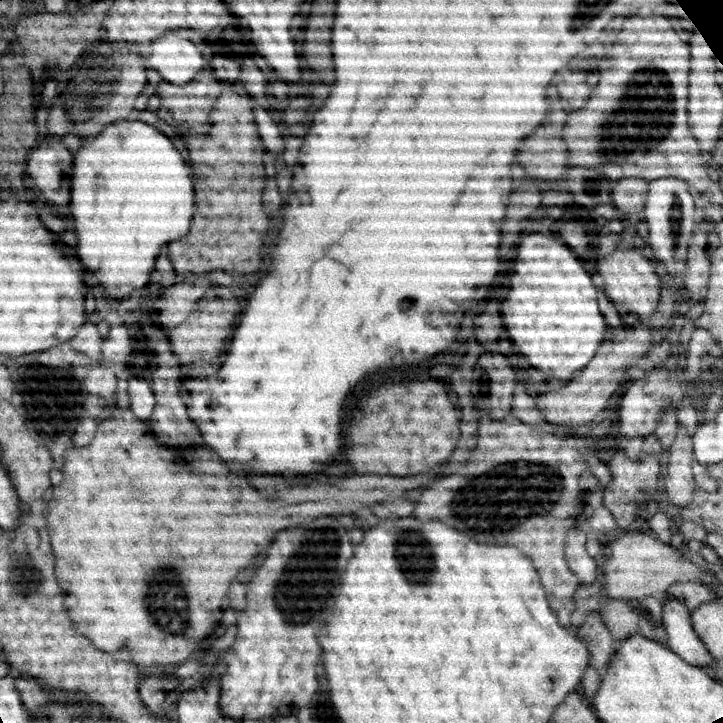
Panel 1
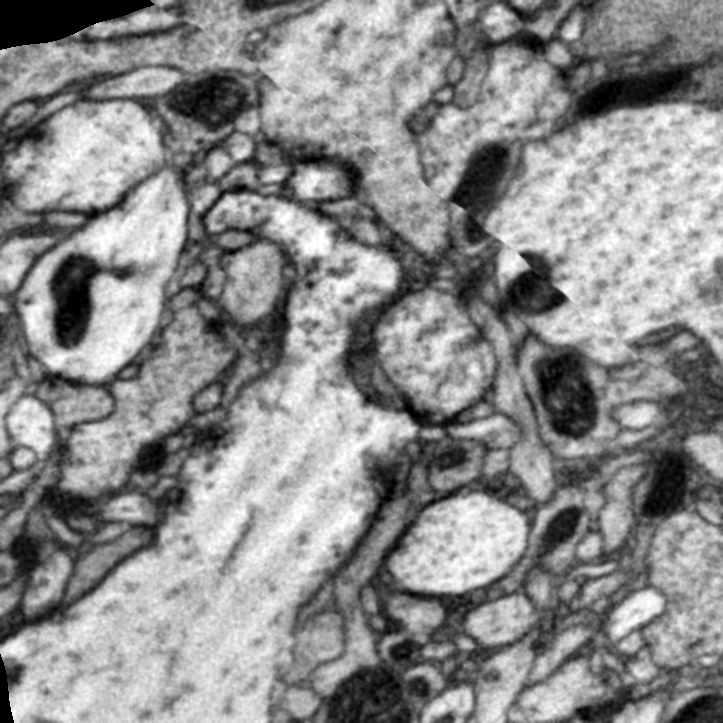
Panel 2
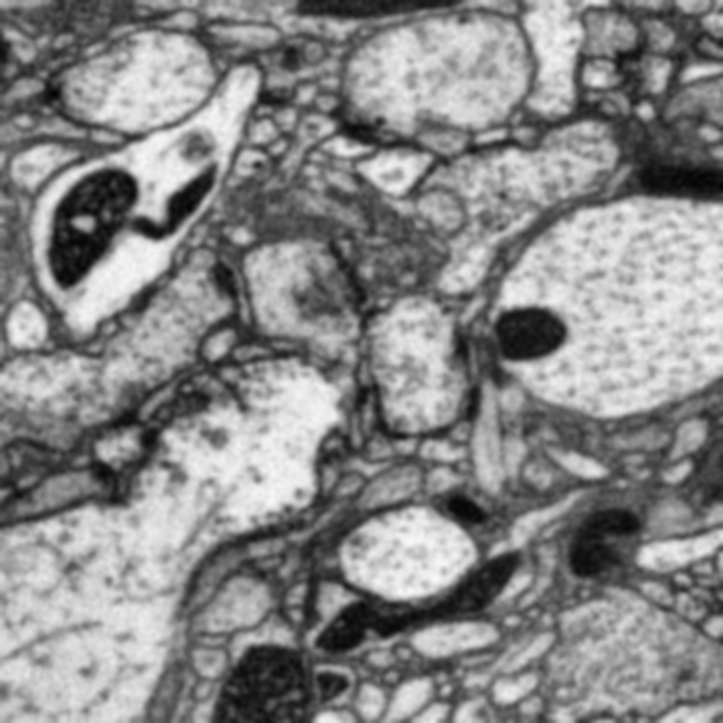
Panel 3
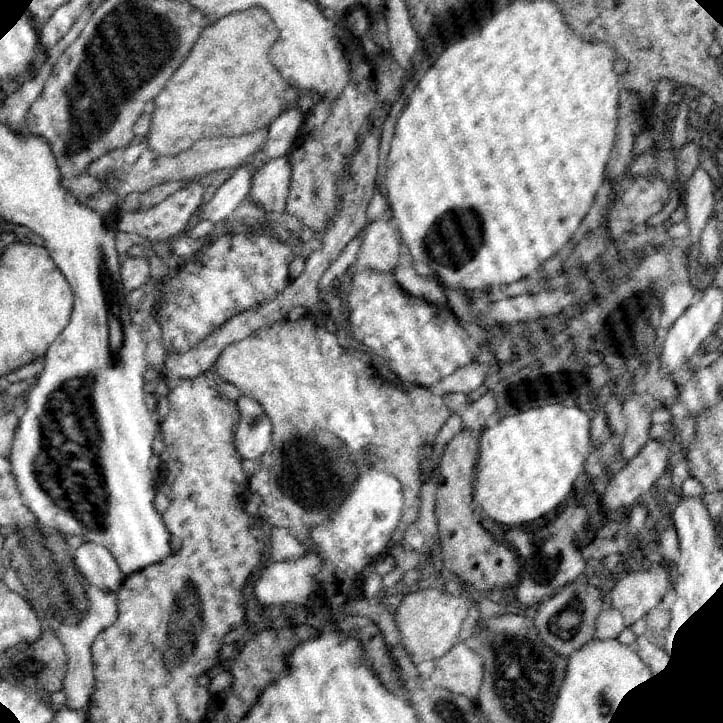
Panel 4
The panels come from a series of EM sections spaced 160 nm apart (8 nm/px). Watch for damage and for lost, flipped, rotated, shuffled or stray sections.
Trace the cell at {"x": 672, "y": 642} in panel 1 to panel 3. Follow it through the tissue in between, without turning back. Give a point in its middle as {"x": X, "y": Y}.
{"x": 662, "y": 556}

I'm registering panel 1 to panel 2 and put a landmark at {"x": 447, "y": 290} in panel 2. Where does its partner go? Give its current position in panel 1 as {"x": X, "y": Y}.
{"x": 351, "y": 470}

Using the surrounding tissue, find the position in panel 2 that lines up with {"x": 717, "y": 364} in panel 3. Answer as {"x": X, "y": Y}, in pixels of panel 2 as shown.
{"x": 697, "y": 268}

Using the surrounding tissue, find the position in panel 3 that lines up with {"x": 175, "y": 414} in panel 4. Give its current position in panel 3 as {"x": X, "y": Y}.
{"x": 191, "y": 269}

